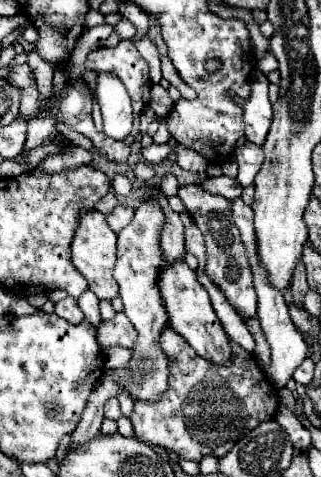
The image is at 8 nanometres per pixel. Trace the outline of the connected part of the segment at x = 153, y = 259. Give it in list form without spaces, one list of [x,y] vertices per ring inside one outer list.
[[[154,198],[142,202],[134,214],[134,220],[130,226],[126,226],[118,234],[118,260],[114,268],[114,278],[120,286],[120,298],[124,302],[124,314],[134,324],[138,338],[132,346],[132,358],[124,368],[106,370],[104,376],[94,386],[88,404],[84,408],[84,416],[78,424],[78,428],[72,432],[72,444],[82,444],[92,440],[100,432],[102,424],[102,408],[106,400],[116,398],[120,392],[130,392],[130,398],[144,400],[144,402],[156,402],[168,388],[168,356],[160,348],[158,340],[162,330],[168,326],[168,312],[164,308],[160,290],[158,290],[158,272],[164,266],[162,248],[160,248],[160,236],[164,228],[166,216],[158,202]]]

